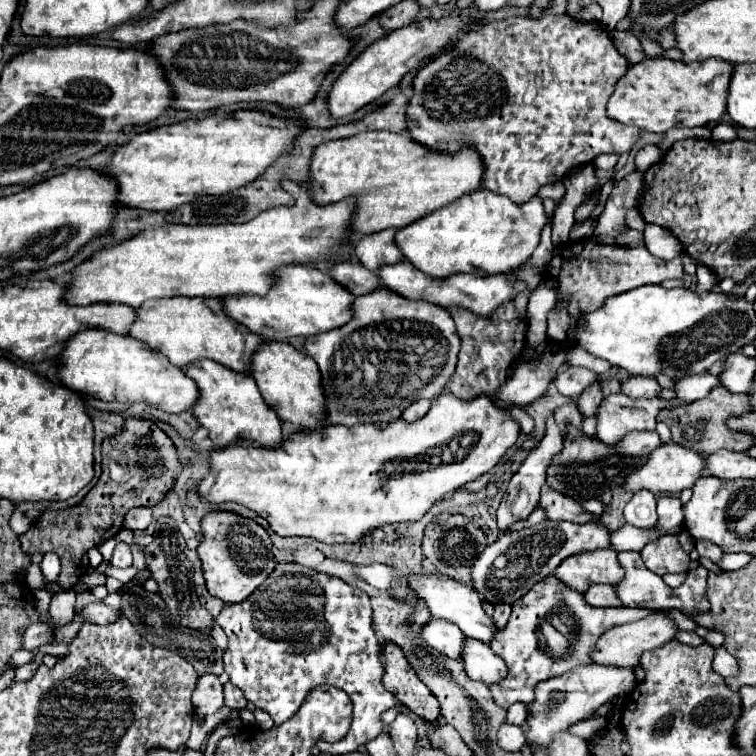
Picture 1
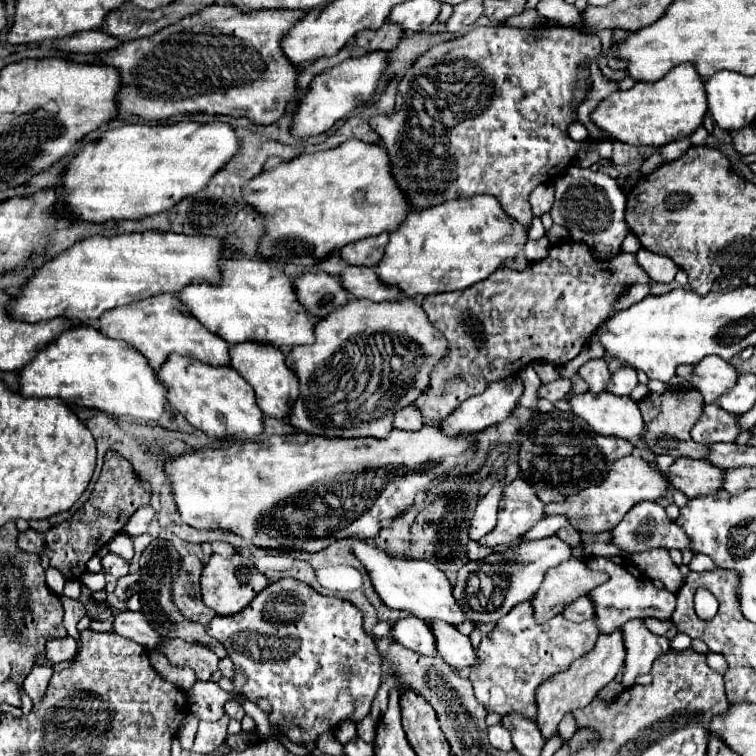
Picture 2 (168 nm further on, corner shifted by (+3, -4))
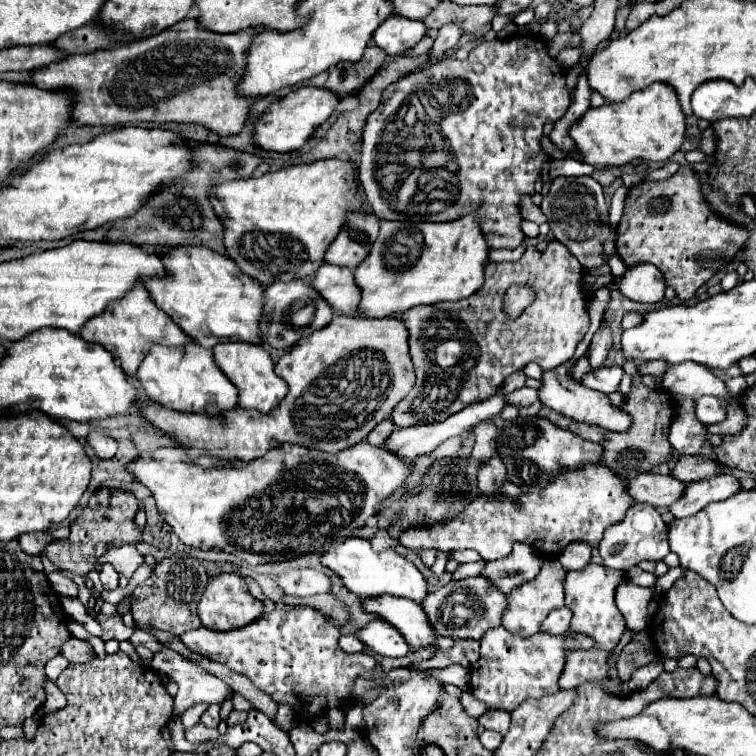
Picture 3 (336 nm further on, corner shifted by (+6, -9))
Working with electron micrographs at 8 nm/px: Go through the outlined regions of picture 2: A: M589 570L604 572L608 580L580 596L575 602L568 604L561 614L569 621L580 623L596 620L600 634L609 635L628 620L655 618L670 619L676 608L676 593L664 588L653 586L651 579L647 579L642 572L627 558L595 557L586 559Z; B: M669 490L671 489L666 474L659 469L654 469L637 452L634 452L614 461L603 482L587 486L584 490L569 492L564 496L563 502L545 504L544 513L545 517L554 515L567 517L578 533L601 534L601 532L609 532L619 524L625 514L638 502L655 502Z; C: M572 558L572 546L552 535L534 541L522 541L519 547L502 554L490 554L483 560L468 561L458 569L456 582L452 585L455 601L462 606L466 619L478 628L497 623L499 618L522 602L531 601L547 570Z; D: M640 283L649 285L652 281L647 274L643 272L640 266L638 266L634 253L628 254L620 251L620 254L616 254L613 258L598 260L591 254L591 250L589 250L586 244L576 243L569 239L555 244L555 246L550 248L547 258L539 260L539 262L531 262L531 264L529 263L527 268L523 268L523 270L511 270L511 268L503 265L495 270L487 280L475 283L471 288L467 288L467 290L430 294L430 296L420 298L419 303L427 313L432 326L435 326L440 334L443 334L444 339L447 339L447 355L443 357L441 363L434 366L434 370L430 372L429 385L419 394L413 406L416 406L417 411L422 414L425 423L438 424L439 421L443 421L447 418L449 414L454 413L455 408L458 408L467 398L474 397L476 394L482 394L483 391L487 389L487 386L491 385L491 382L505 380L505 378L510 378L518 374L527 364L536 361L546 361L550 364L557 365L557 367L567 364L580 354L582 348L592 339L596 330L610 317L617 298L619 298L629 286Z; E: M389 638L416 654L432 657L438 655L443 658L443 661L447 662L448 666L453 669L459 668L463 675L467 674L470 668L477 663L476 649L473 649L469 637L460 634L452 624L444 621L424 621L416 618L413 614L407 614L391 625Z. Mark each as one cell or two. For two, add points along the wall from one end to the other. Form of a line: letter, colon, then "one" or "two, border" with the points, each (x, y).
A: two, border (586, 594), (592, 603), (594, 619)
B: one
C: one
D: one
E: two, border (426, 621), (433, 632), (434, 646), (437, 654)

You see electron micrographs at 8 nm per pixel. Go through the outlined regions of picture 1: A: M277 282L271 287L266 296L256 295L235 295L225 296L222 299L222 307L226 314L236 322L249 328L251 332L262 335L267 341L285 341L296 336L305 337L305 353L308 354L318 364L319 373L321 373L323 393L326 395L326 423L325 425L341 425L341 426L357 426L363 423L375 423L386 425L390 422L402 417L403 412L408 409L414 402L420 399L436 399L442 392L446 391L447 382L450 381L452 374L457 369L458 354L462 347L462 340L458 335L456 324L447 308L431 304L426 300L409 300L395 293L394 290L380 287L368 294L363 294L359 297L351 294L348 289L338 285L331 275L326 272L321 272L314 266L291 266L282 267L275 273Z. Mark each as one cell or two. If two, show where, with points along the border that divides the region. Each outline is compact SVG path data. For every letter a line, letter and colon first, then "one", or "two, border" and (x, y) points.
A: two, border (355, 297), (350, 305), (352, 310), (350, 319), (333, 329), (305, 337)

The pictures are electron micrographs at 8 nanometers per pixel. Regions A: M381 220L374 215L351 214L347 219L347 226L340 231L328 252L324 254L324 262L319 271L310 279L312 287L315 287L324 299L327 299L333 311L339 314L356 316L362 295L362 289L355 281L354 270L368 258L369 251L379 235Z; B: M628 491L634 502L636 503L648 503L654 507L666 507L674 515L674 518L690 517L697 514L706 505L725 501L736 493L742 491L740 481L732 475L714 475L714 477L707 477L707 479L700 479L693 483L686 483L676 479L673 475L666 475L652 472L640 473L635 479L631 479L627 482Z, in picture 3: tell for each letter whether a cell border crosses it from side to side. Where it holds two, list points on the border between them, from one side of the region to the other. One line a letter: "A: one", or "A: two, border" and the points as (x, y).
A: two, border (324, 262), (345, 266), (353, 272)
B: two, border (689, 484), (681, 497), (668, 508)

